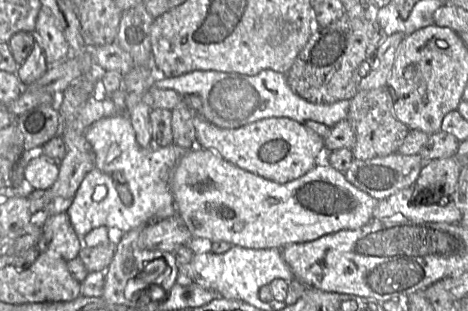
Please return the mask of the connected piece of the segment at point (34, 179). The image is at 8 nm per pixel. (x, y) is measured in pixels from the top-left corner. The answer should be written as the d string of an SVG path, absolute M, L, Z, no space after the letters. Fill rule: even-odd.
M34 153L28 159L24 169L24 184L28 190L50 189L59 173L59 167L40 153Z

